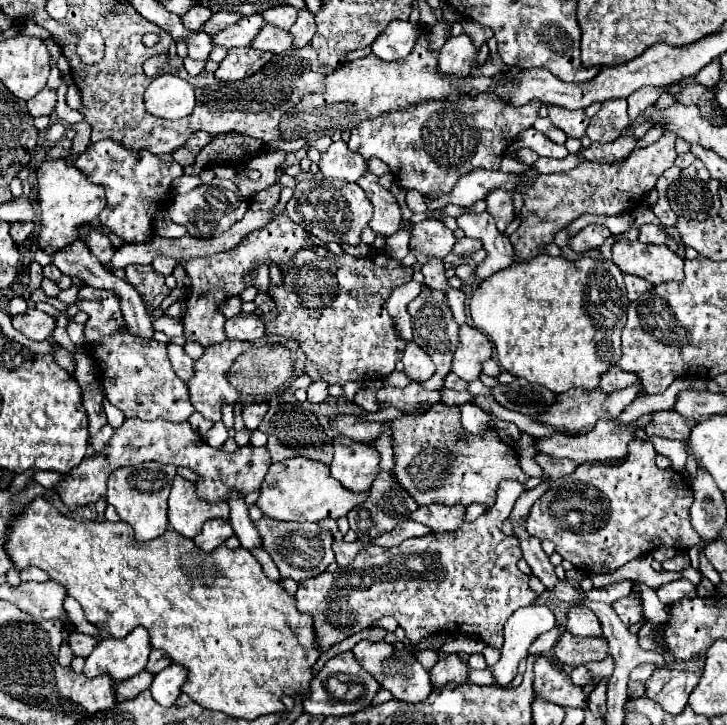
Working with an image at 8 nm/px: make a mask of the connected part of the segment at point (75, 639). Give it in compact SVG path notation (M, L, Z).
M71 634L69 636L69 644L71 644L71 650L75 656L89 656L89 652L93 652L93 648L97 646L97 642L101 642L97 636L89 636L89 634Z

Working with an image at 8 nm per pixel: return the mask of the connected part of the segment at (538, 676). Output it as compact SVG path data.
M539 656L539 660L535 662L533 690L537 692L535 698L547 700L559 706L579 706L579 708L587 706L583 688L575 686L565 672L555 670L547 656Z

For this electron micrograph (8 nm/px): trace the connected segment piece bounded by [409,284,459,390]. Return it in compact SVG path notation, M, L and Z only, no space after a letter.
M421 284L421 294L409 304L409 314L411 314L411 322L413 322L413 342L419 344L437 366L435 376L431 376L423 386L427 390L443 388L443 378L451 368L451 358L453 358L453 352L457 350L457 344L459 344L459 326L453 320L453 314L447 306L445 294L439 290L429 290L427 284Z

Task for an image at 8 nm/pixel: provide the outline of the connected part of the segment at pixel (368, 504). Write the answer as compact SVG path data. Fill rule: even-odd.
M381 434L377 440L371 442L373 448L379 450L379 456L381 456L381 464L379 464L379 472L377 472L377 478L373 480L371 484L371 490L369 490L369 496L365 500L365 504L359 504L357 508L353 508L353 512L347 514L349 518L349 526L351 530L355 530L357 538L367 542L367 540L373 540L385 532L389 532L395 524L403 522L409 518L411 512L417 510L417 502L405 492L405 488L401 488L397 484L397 478L393 476L393 436L385 436Z

